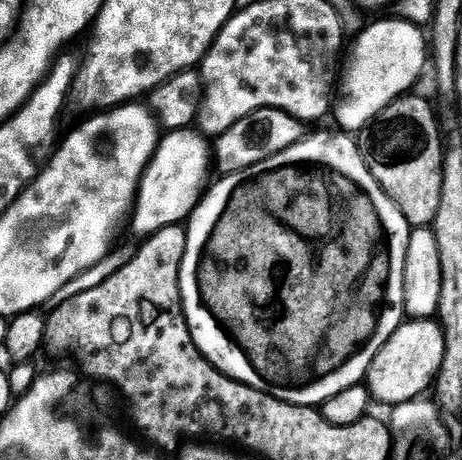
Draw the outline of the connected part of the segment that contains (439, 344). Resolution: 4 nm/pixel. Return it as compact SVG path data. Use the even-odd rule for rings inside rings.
M414 318L402 323L380 348L373 353L374 361L366 375L368 391L377 403L379 400L389 406L406 404L409 400L419 399L425 393L422 391L437 381L446 353L446 333L442 331L441 323L433 319Z

